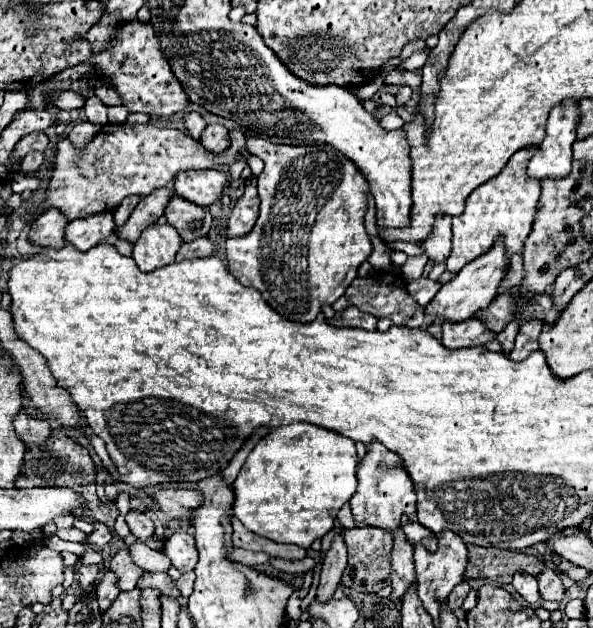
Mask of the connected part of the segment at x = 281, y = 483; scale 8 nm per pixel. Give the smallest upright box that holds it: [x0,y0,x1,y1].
[232,422,358,550]

